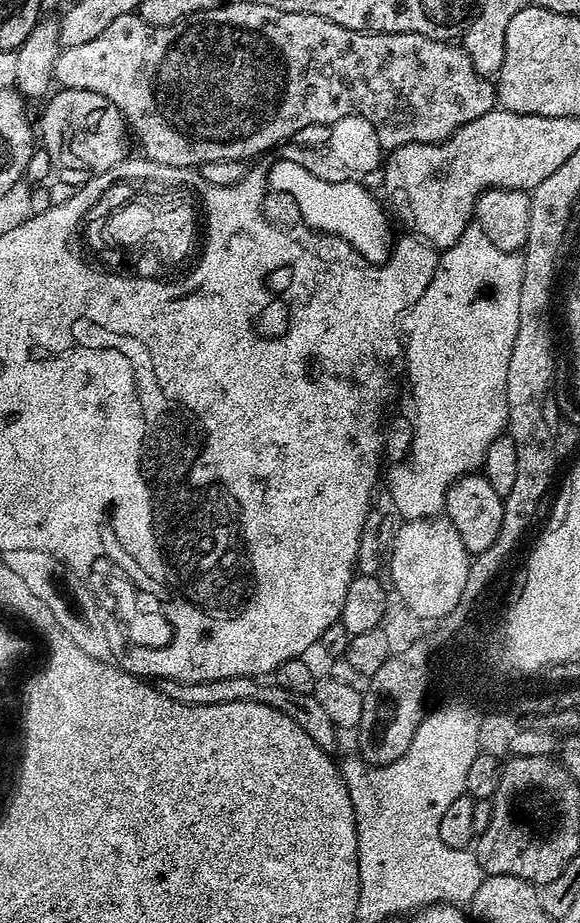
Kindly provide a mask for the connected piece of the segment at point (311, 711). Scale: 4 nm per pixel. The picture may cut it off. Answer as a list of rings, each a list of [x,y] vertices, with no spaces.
[[[218,676],[215,680],[202,682],[186,682],[173,678],[160,680],[158,687],[162,694],[166,694],[166,698],[174,698],[174,702],[182,702],[186,706],[218,706],[226,702],[265,704],[286,714],[294,722],[298,722],[298,726],[302,726],[302,730],[306,730],[306,734],[314,738],[314,742],[322,751],[329,754],[335,753],[338,729],[322,711],[322,705],[319,704],[315,694],[293,694],[291,690],[282,690],[282,686],[278,686],[275,682],[265,682],[255,676]]]

